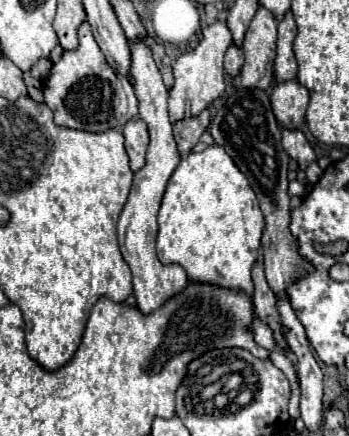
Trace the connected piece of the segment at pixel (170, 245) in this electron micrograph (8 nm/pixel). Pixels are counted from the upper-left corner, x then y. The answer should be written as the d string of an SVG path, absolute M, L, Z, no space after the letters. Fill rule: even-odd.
M213 145L201 153L189 153L173 171L159 209L157 257L163 265L181 265L191 283L207 283L223 289L243 291L247 297L251 297L255 291L251 267L259 257L263 229L263 213L249 181L245 181L245 175L237 169L237 165L233 165L231 157L219 145Z

